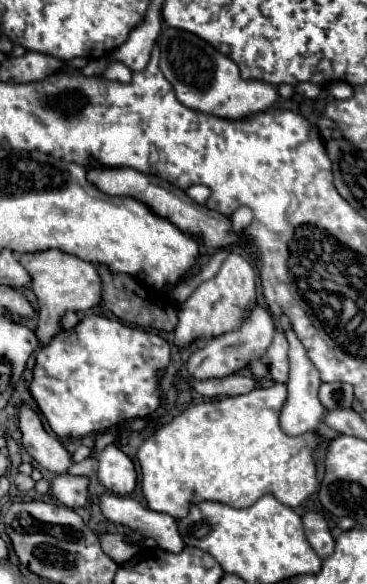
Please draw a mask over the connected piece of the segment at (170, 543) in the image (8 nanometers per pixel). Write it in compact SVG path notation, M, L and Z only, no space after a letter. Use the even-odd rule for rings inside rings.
M102 493L98 499L100 499L100 509L108 521L120 523L140 533L142 537L152 537L162 549L170 553L178 553L180 549L184 549L184 541L176 529L174 517L150 511L132 497Z

